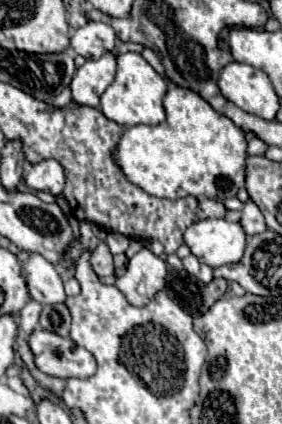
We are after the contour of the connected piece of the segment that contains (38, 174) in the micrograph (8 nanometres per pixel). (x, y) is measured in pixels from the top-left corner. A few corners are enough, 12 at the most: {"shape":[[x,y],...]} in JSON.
{"shape":[[56,160],[28,168],[24,182],[30,190],[58,196],[64,170]]}

